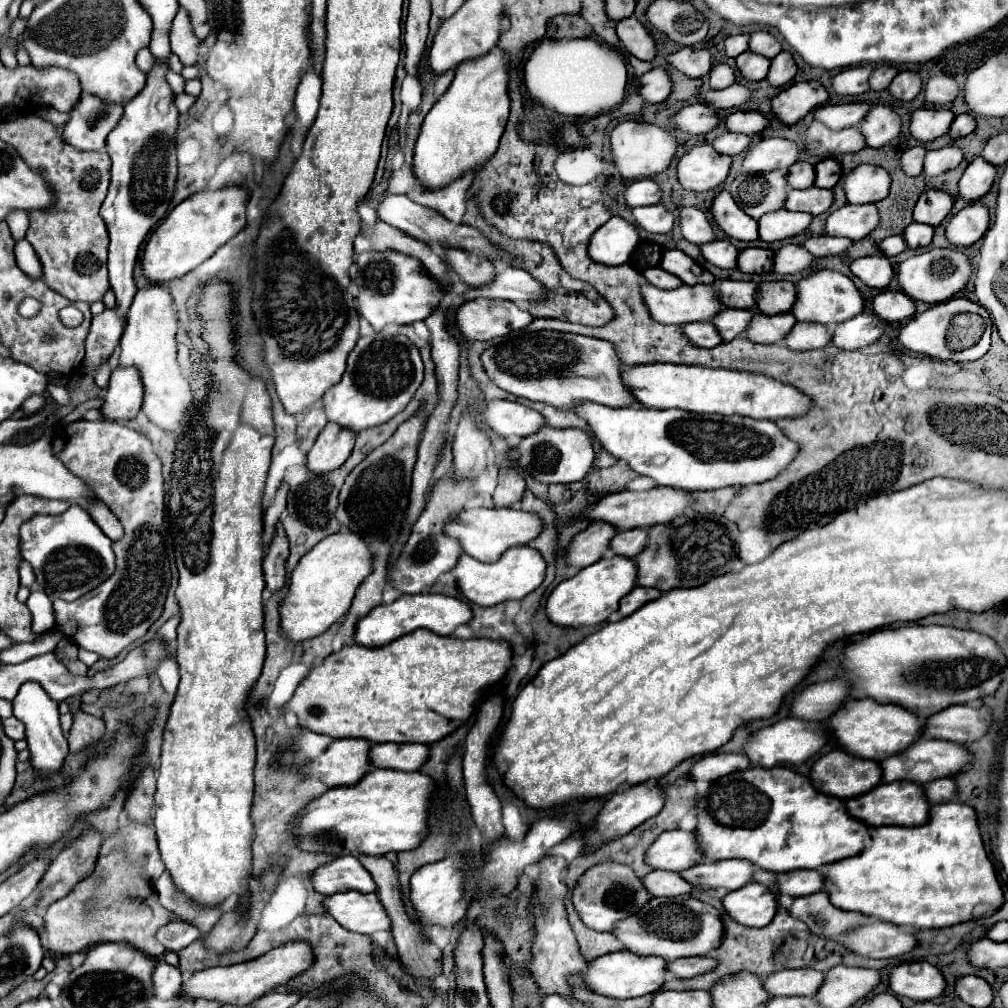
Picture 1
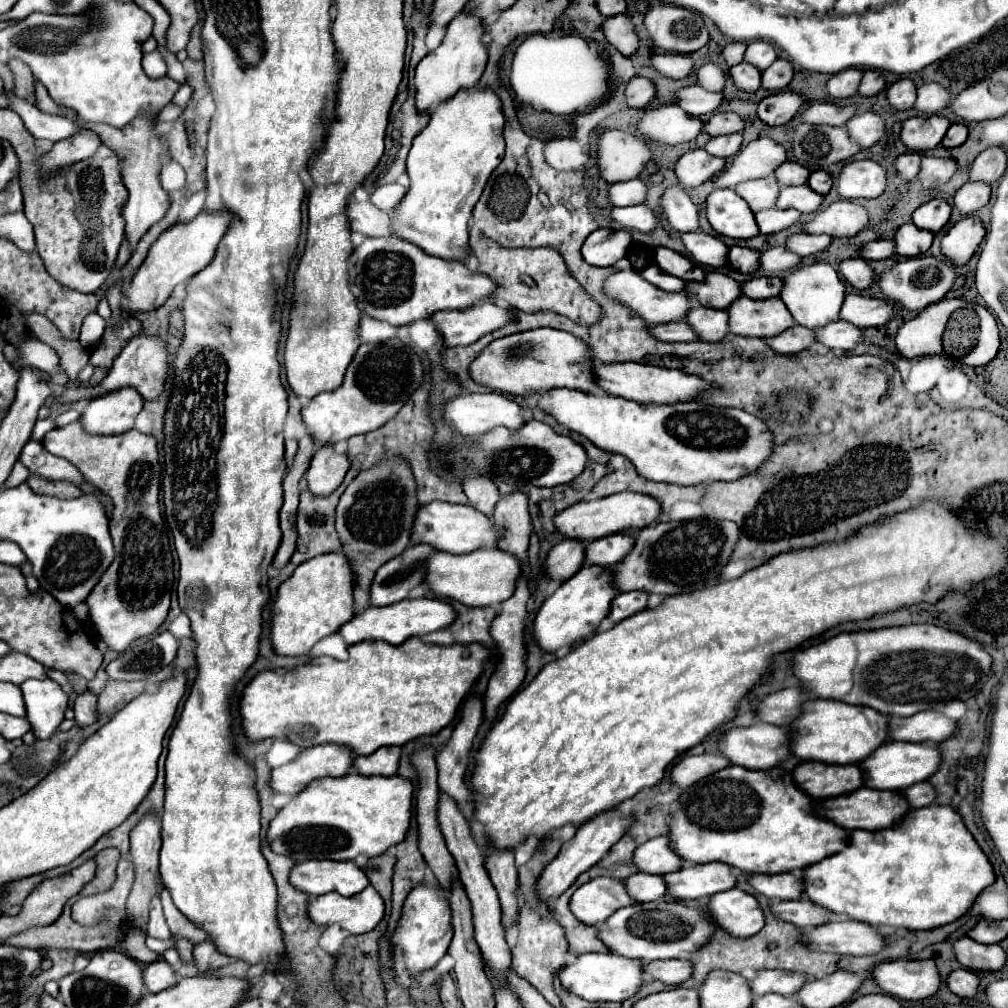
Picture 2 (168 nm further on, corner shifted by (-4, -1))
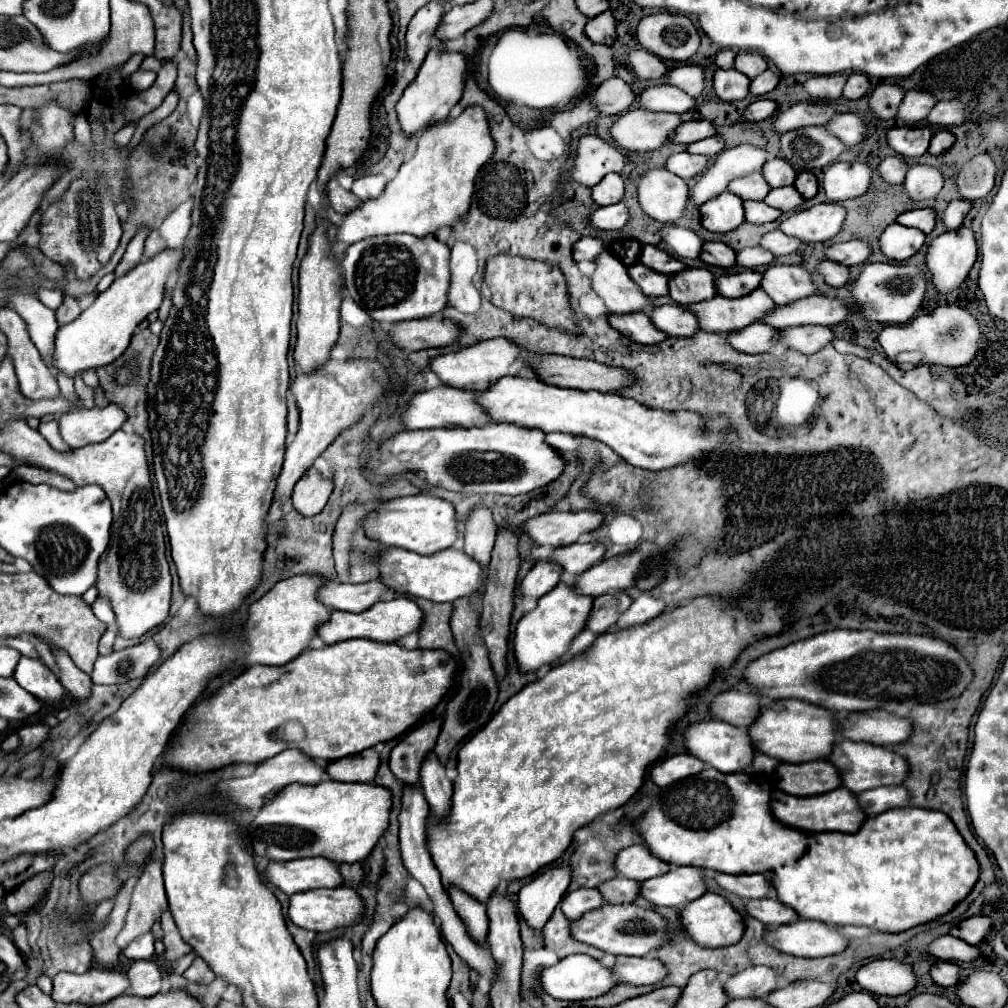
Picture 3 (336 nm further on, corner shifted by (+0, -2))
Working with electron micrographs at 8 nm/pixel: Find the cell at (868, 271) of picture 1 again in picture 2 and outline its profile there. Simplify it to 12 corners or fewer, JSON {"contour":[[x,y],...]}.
{"contour":[[862,257],[846,259],[838,273],[856,289],[868,289],[874,273]]}

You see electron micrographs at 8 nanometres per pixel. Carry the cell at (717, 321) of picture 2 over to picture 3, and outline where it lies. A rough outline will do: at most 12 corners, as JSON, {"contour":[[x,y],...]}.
{"contour":[[678,304],[652,308],[650,318],[668,336],[688,338],[698,316]]}

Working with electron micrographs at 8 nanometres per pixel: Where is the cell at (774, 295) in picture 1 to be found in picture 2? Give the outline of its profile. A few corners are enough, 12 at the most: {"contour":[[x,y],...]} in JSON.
{"contour":[[752,277],[742,295],[770,299],[780,293],[778,277]]}

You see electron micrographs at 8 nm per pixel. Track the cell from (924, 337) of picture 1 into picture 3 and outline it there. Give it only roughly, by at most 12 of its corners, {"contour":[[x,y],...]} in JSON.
{"contour":[[958,304],[886,326],[878,342],[902,370],[968,366],[982,324]]}

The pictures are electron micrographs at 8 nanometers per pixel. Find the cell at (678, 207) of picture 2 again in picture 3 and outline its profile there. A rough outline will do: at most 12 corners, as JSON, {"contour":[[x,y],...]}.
{"contour":[[666,170],[640,178],[638,202],[648,216],[674,224],[688,186]]}

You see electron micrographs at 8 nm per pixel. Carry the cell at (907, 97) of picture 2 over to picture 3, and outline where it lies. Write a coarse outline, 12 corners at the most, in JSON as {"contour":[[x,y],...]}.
{"contour":[[880,84],[868,104],[878,118],[896,118],[904,90]]}

